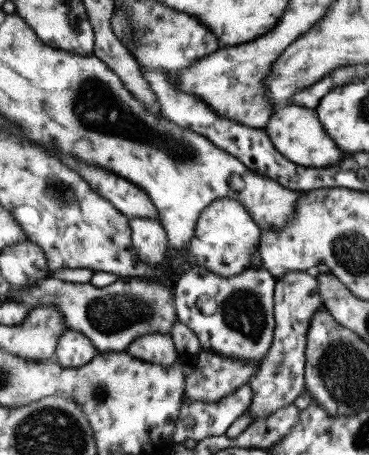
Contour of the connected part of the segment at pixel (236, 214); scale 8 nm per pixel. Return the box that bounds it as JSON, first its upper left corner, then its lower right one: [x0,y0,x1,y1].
[173,198,260,279]

